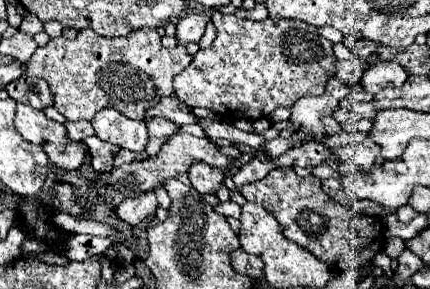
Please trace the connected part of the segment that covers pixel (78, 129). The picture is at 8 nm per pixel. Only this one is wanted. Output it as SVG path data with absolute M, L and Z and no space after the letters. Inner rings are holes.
M81 120L81 122L65 122L67 128L67 136L71 140L83 140L87 136L93 134L93 126L89 120Z

